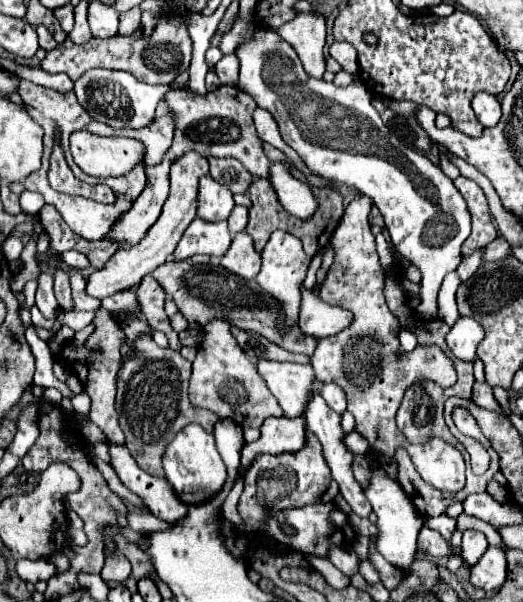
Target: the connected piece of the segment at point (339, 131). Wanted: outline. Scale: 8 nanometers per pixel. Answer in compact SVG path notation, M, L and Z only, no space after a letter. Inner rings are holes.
M259 26L253 34L253 40L237 50L237 56L241 62L237 86L243 92L251 94L259 108L265 108L273 114L281 128L283 140L303 158L305 166L313 174L319 174L331 182L351 186L375 202L375 206L381 210L385 218L385 226L389 230L397 254L401 254L405 260L417 266L419 272L423 274L419 290L421 304L415 308L415 314L421 320L437 318L439 286L443 278L461 264L463 260L461 246L471 234L471 214L467 210L463 196L453 186L453 180L447 178L443 170L437 164L433 164L423 152L405 146L393 132L389 132L389 128L379 118L377 110L371 106L371 94L361 82L353 82L347 88L339 88L325 80L307 76L303 72L303 64L297 52L287 42L283 42L275 34L275 30ZM391 160L407 160L407 170Z

